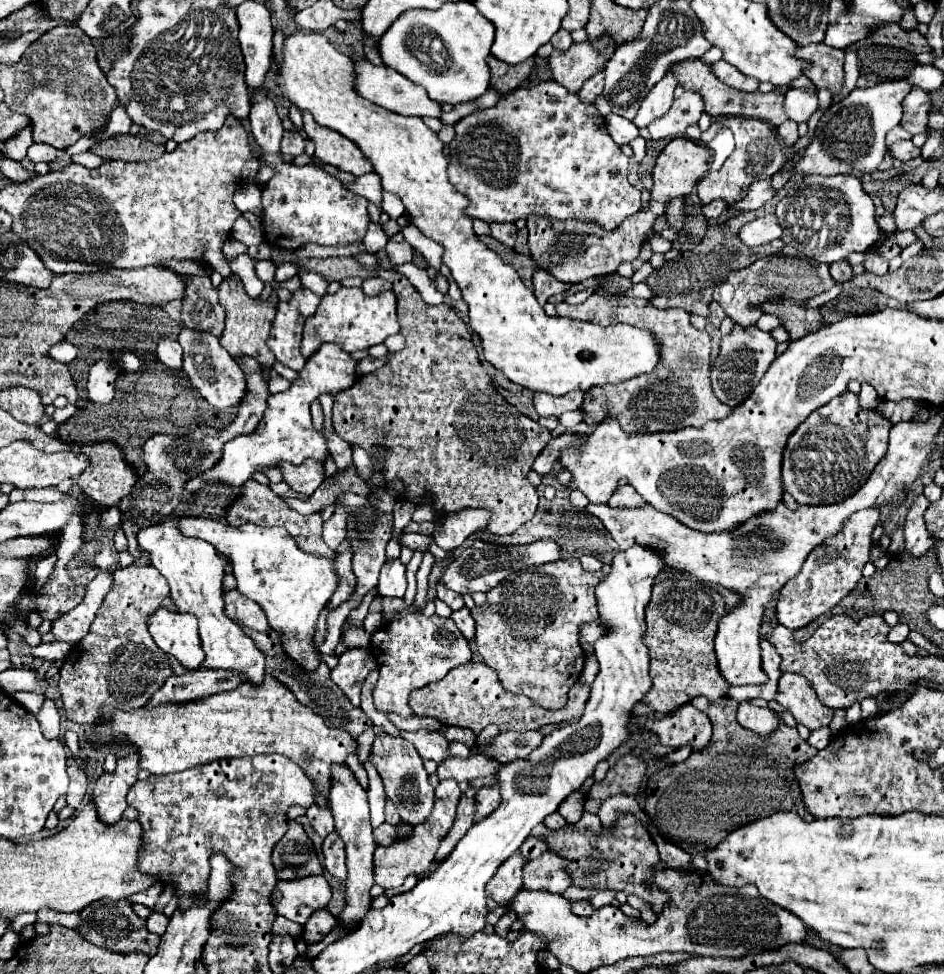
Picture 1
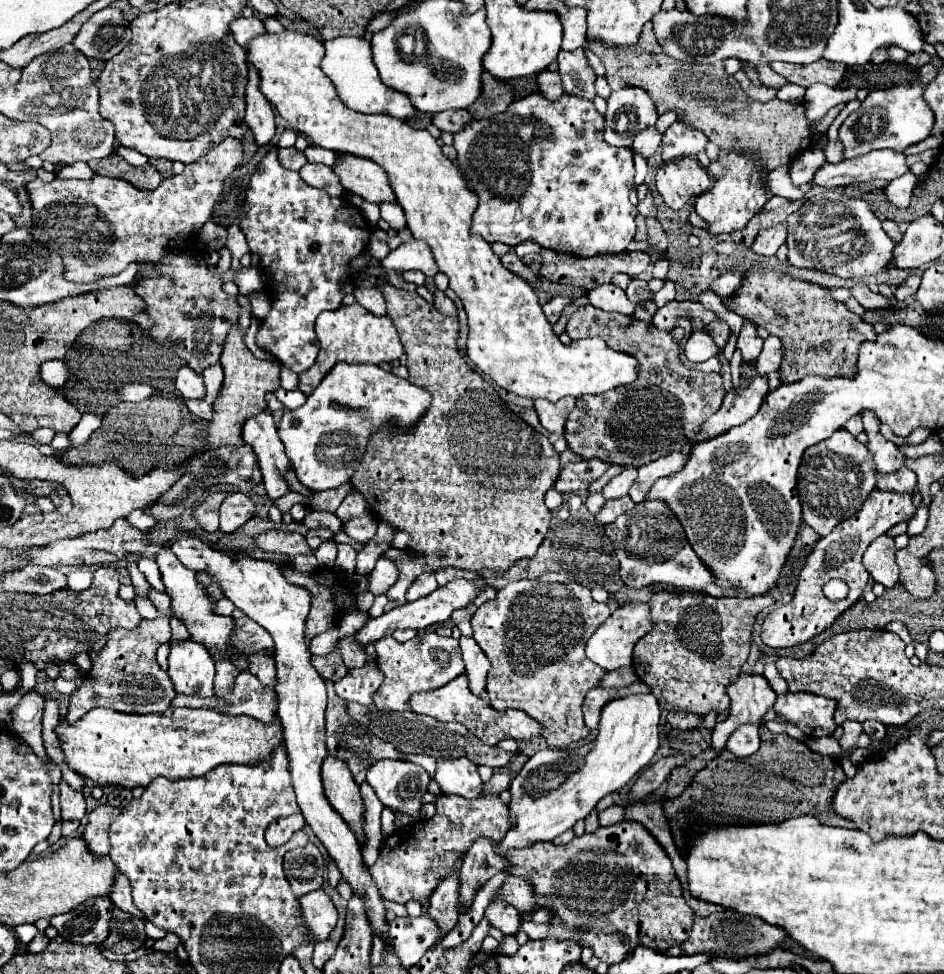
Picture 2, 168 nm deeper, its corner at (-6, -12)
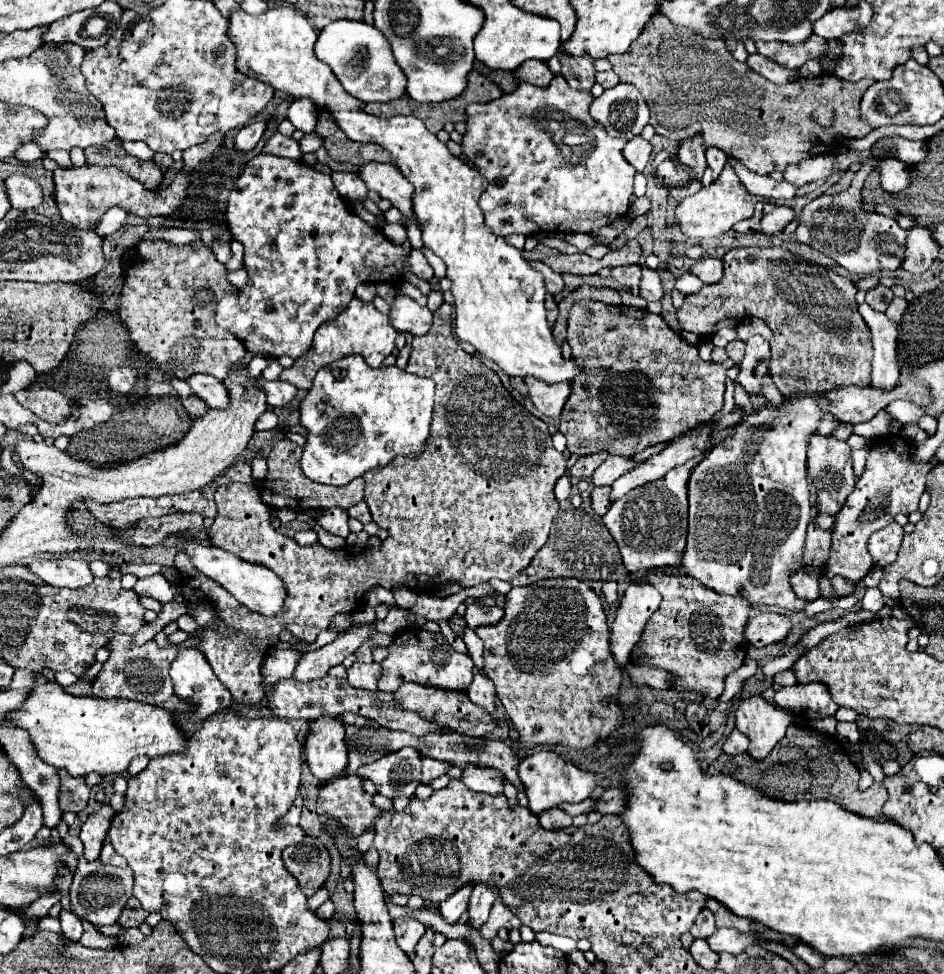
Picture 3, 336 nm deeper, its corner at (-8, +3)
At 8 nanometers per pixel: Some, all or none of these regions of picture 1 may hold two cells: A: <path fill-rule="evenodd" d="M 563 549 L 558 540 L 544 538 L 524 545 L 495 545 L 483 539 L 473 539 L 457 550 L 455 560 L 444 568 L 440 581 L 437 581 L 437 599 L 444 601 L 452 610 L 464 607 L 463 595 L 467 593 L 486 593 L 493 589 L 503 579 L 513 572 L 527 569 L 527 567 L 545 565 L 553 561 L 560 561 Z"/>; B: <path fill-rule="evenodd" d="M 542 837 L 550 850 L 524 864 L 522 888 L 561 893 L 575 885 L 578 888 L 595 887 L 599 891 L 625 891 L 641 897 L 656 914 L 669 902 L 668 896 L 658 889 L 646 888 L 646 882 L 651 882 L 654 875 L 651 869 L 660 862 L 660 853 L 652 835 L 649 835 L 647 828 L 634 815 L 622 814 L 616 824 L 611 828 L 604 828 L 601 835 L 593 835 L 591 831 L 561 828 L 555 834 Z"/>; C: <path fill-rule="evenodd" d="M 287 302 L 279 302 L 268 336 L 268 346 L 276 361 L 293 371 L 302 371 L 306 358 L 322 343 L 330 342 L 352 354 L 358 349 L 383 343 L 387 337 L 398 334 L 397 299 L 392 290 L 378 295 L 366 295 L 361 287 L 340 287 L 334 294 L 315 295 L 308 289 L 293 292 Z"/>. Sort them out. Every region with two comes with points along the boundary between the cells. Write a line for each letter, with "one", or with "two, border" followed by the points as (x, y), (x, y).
A: two, border (439, 581), (450, 589), (461, 596)
B: two, border (549, 851), (558, 853), (567, 860), (566, 871), (572, 879), (572, 884)
C: two, border (320, 296), (320, 301), (314, 313), (303, 323), (299, 347), (300, 352), (305, 358)

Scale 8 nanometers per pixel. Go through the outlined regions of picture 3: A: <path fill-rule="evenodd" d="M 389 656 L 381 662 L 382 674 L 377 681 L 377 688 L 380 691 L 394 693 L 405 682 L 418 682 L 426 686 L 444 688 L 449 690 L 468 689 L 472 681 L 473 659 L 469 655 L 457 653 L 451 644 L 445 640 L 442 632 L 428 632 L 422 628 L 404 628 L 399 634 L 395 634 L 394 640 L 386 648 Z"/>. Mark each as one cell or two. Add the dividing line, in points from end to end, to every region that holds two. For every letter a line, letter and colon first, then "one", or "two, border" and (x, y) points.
A: one

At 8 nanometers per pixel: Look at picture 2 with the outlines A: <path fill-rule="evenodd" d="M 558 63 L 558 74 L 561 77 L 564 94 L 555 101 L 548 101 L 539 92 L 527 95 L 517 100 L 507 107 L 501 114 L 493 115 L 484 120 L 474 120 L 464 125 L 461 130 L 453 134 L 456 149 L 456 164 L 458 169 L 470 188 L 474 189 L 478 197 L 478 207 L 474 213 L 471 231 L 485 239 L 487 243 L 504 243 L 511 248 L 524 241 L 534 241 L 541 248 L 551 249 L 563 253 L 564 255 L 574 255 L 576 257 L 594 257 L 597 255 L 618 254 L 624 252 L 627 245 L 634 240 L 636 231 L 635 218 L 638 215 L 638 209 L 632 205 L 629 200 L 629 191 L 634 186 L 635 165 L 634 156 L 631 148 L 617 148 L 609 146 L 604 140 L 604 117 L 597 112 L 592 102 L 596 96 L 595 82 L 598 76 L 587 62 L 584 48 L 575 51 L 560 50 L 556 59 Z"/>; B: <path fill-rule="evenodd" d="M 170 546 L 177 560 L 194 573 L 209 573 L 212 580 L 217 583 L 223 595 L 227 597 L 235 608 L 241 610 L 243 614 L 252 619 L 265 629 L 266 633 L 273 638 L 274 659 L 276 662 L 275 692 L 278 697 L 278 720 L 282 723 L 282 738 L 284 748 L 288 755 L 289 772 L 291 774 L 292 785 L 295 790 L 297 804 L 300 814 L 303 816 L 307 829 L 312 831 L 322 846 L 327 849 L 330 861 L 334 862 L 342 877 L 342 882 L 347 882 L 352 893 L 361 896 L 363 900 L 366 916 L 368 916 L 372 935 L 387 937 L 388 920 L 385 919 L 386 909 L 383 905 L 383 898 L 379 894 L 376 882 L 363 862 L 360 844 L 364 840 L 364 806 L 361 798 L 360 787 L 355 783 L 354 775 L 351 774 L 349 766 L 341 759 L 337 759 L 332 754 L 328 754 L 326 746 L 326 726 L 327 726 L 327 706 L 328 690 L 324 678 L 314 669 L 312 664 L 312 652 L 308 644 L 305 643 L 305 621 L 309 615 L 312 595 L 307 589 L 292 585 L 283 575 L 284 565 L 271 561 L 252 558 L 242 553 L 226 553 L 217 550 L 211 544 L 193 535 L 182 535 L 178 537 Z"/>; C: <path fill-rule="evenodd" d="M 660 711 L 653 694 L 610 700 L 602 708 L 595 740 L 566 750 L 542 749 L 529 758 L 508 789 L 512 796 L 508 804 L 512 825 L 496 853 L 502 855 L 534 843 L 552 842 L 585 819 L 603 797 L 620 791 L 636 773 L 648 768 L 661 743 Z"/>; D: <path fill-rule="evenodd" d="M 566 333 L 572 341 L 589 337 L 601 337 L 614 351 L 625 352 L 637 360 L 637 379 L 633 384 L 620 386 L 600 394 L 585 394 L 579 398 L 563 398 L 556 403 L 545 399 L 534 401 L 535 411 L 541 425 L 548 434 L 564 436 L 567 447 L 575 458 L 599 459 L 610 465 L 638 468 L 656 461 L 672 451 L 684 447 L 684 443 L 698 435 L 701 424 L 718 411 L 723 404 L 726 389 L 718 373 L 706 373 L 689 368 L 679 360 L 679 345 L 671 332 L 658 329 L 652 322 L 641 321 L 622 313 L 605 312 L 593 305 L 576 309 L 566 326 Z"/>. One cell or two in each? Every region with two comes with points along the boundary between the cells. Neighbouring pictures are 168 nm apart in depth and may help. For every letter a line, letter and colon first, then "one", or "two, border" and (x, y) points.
A: two, border (564, 94), (572, 94), (591, 100)
B: two, border (328, 754), (320, 764), (323, 792), (328, 804), (340, 816), (360, 843)
C: one
D: two, border (576, 398), (574, 406), (564, 422), (564, 435)

